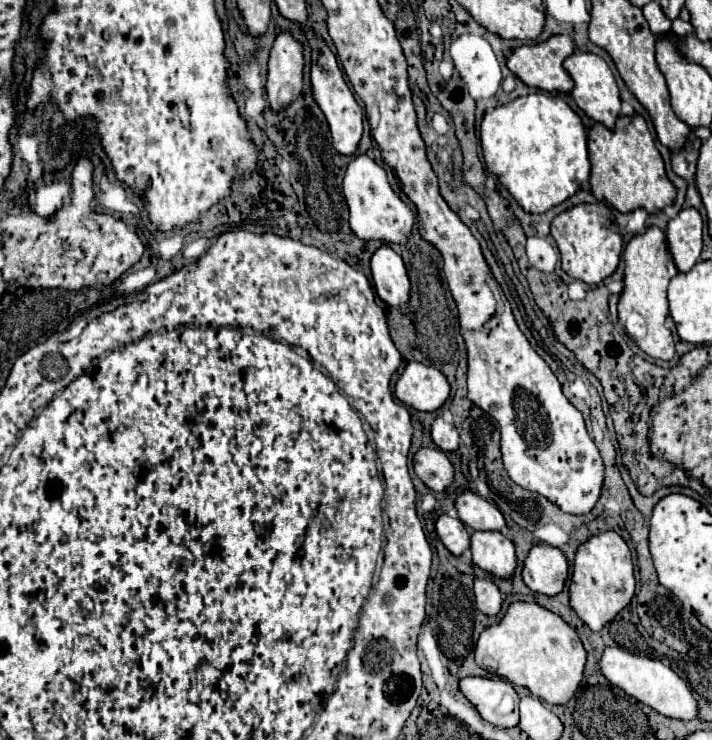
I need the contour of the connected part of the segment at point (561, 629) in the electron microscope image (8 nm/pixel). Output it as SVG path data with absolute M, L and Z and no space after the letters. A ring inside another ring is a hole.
M511 603L499 623L485 627L473 653L481 669L503 677L513 685L527 687L533 695L551 705L565 705L583 679L585 649L575 629L539 603Z

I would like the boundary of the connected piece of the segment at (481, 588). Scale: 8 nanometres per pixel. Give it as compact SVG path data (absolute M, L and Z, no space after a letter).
M475 579L473 593L477 609L481 609L485 615L497 615L501 611L503 599L497 585L491 579Z

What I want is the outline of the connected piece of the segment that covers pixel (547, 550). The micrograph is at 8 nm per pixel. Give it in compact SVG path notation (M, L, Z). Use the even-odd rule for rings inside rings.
M535 545L523 561L523 583L533 593L557 595L569 575L569 565L561 549L551 545Z

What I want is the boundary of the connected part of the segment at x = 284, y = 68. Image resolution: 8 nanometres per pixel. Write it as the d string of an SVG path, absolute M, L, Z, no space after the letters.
M279 33L271 55L269 75L265 83L267 99L273 111L281 111L291 105L303 87L303 47L291 33Z

